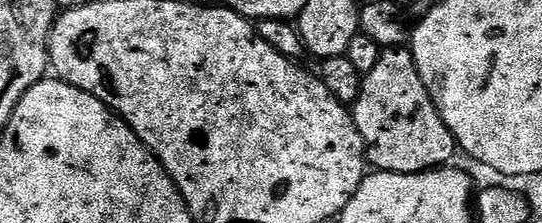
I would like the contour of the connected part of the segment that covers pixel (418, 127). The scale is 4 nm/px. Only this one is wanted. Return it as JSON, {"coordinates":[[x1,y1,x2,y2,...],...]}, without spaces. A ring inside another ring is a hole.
{"coordinates":[[391,46,382,49,379,61,369,74,361,79,361,91,351,107,353,123,359,128,359,136,365,145,368,165,377,172,395,172,396,174,422,174,424,170,435,170,450,165,453,153,459,147,455,136,447,128,443,116,437,111,433,97,427,92,423,80,417,71,412,49,405,46]]}

